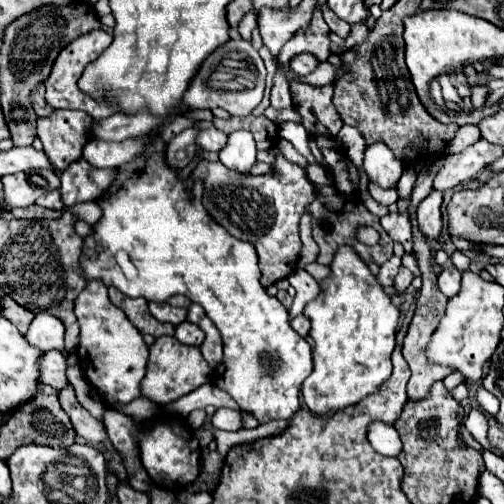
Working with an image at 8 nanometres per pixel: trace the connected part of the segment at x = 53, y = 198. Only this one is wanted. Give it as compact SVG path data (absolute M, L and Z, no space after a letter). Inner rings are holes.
M59 190L47 192L45 196L41 196L37 200L37 204L43 206L43 208L51 208L51 210L63 210L63 202L61 202L61 196L59 196Z

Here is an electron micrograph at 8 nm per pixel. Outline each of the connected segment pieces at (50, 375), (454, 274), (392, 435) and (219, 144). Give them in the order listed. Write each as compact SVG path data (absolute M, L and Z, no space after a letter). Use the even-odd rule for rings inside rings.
M49 350L43 352L39 360L39 374L41 382L53 386L55 390L61 390L67 384L65 376L65 356L59 350Z
M445 268L443 272L439 272L437 276L437 284L439 290L445 296L455 296L459 292L459 284L461 284L461 272L457 268Z
M373 422L373 426L369 426L369 442L379 454L385 456L399 456L403 446L397 430L381 422Z
M207 128L207 130L201 130L201 134L197 136L197 142L201 144L203 150L221 152L221 148L225 148L227 134L223 134L223 132L217 130L217 128Z

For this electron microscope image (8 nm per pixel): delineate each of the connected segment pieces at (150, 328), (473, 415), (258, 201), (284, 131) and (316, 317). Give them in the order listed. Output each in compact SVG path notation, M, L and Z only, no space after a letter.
M109 288L109 300L119 306L127 318L131 320L131 324L141 332L141 334L151 334L155 338L167 334L173 336L175 326L173 324L163 324L159 320L155 320L149 310L147 310L147 300L145 298L127 298L125 294L121 294L117 288Z
M473 408L467 416L467 430L471 432L471 436L487 450L495 452L497 456L501 456L499 450L493 450L489 444L487 444L487 418L485 418L485 412L481 408Z
M275 150L277 160L273 172L265 176L239 174L225 168L221 162L199 162L193 170L193 180L205 182L203 204L209 214L235 238L247 240L255 246L261 268L261 284L267 288L281 278L287 278L297 268L297 258L301 250L299 220L309 206L307 202L315 198L313 184L305 178L305 170L291 164Z
M283 122L283 124L279 124L279 136L291 140L291 144L307 158L309 164L321 166L321 164L315 160L315 156L311 154L311 148L309 148L309 134L307 134L307 130L303 128L303 124L297 124L297 122Z
M341 246L331 262L331 276L321 280L321 294L309 302L303 314L311 320L313 338L313 372L303 382L303 400L315 414L341 412L355 406L361 398L375 394L393 372L391 352L399 310L377 284L367 264L357 258L355 250Z

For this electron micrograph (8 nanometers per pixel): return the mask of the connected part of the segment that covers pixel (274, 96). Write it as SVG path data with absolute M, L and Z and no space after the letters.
M283 70L277 72L275 82L273 82L273 90L271 90L271 106L275 110L285 110L291 106L291 92L289 92L289 82L283 74Z

